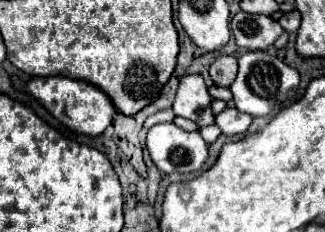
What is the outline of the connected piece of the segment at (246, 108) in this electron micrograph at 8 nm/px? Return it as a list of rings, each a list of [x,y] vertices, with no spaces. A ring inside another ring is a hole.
[[[249,51],[239,57],[239,73],[237,79],[231,85],[235,107],[243,113],[249,113],[251,117],[265,117],[269,115],[277,105],[285,103],[287,93],[291,89],[297,89],[299,85],[299,73],[285,65],[273,51]]]

